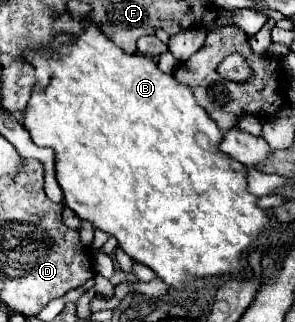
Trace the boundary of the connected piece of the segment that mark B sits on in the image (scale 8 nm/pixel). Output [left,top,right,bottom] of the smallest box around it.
[24,22,270,292]

